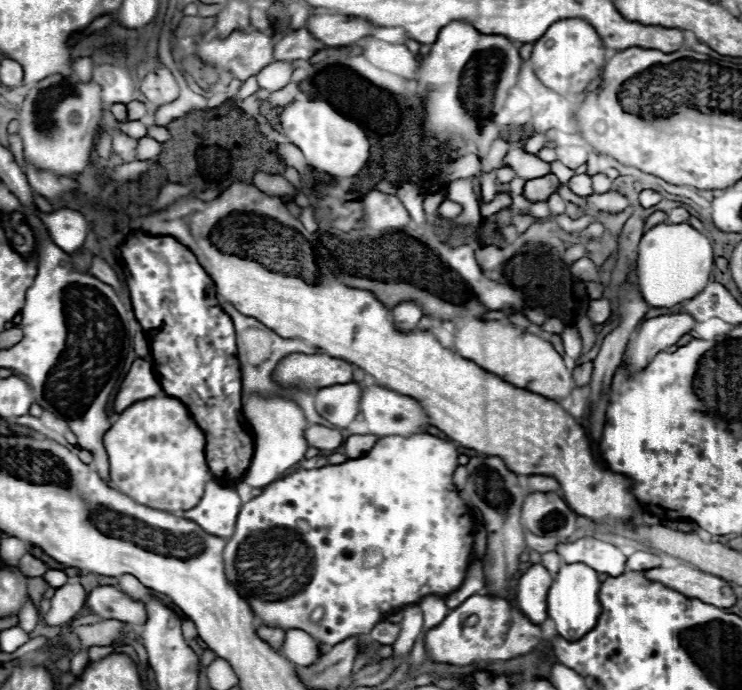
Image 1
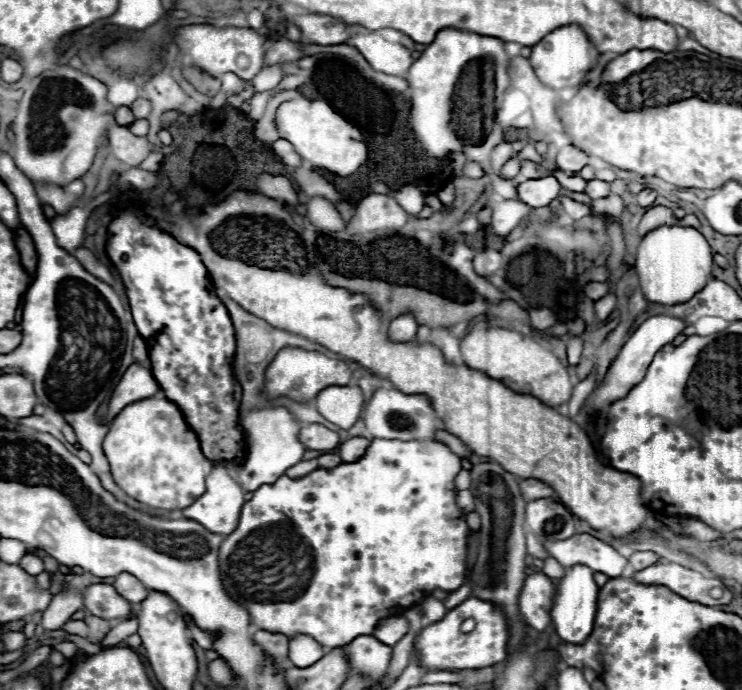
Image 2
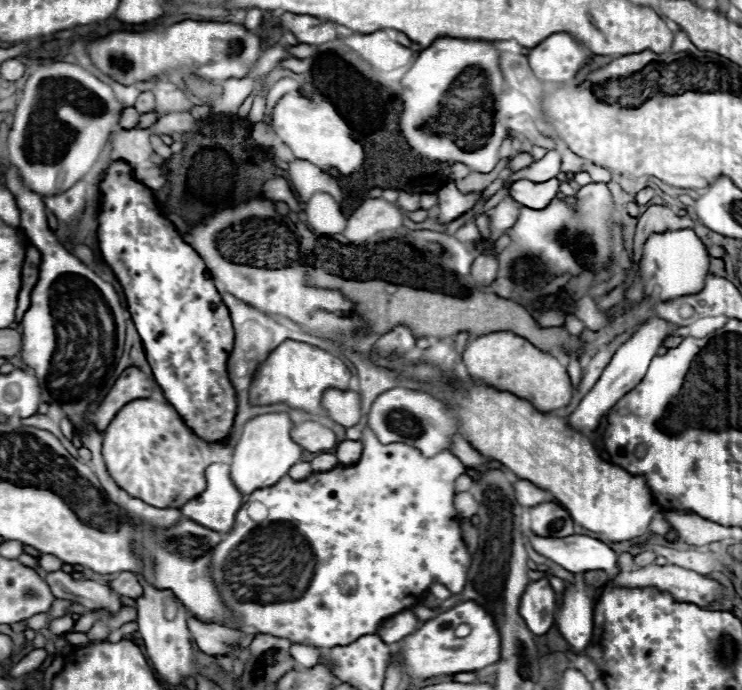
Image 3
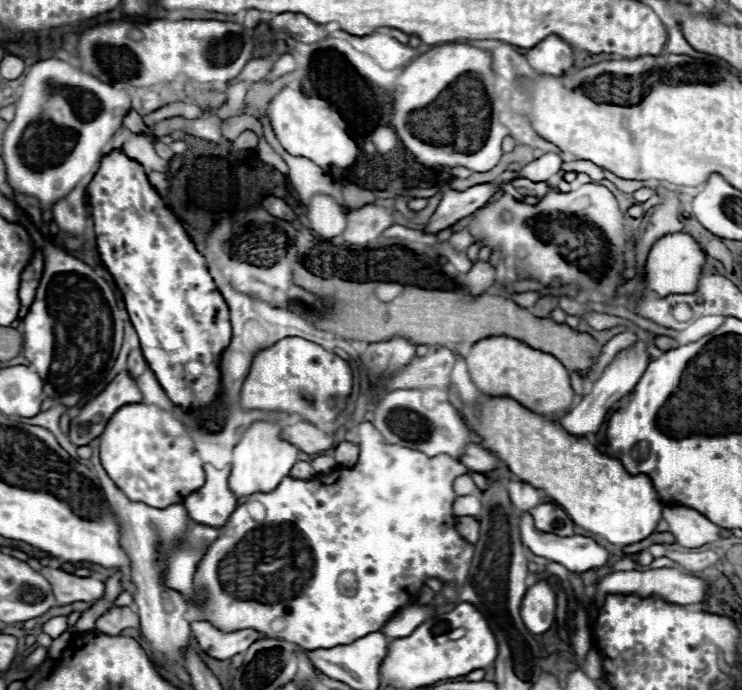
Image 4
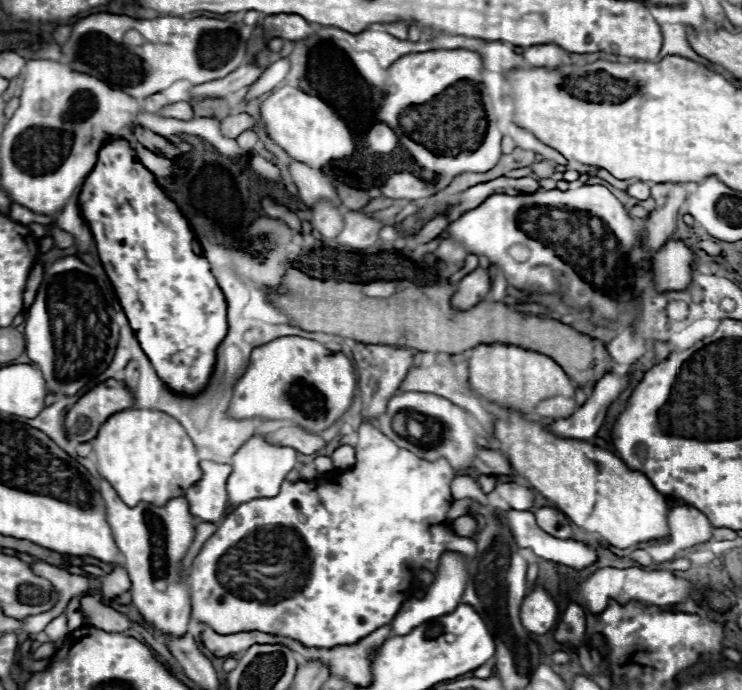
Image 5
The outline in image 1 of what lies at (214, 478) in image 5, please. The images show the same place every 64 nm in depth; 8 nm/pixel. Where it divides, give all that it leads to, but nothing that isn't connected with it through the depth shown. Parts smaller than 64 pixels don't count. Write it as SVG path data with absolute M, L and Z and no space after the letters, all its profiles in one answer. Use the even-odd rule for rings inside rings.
M210 480L198 506L186 510L184 516L194 520L204 532L228 540L234 534L238 512L240 512L240 496L236 488L226 486L218 480Z

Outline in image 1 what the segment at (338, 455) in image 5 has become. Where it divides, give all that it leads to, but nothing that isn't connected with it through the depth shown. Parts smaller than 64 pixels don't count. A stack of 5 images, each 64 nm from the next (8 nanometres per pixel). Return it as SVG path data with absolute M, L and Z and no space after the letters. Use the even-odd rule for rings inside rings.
M354 434L344 442L344 454L348 458L358 458L366 454L376 442L378 442L378 436L374 434Z

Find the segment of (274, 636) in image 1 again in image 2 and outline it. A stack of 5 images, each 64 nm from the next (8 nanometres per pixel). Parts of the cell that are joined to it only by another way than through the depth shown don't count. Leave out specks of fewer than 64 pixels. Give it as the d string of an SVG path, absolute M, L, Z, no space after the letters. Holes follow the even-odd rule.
M256 630L254 642L260 644L274 656L278 668L286 668L284 664L288 662L288 636L282 636L278 632L266 632L266 630Z

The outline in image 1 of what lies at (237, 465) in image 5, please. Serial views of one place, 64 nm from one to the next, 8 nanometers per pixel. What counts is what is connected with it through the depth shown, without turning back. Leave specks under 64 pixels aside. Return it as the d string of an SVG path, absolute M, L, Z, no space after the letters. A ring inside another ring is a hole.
M250 394L246 398L242 410L244 410L248 424L254 428L254 436L256 436L254 458L252 458L252 464L246 472L246 476L242 478L242 482L250 484L254 488L260 488L260 486L274 482L286 470L290 470L294 464L304 460L304 454L308 450L308 442L304 436L304 432L308 428L308 420L306 420L302 408L294 400L280 398L280 396Z

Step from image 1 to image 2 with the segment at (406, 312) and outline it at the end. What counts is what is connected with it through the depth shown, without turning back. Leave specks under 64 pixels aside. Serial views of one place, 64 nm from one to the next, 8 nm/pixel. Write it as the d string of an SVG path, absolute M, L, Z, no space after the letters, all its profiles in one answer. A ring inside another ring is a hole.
M402 314L398 318L392 318L392 324L388 326L388 336L398 342L410 342L416 336L416 328L416 318L412 314Z

